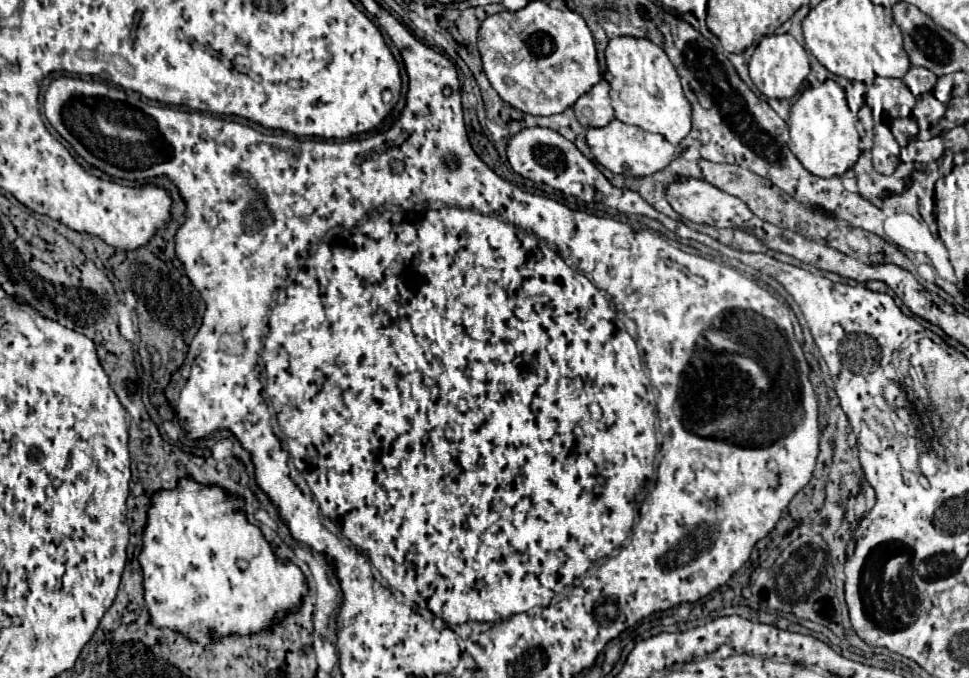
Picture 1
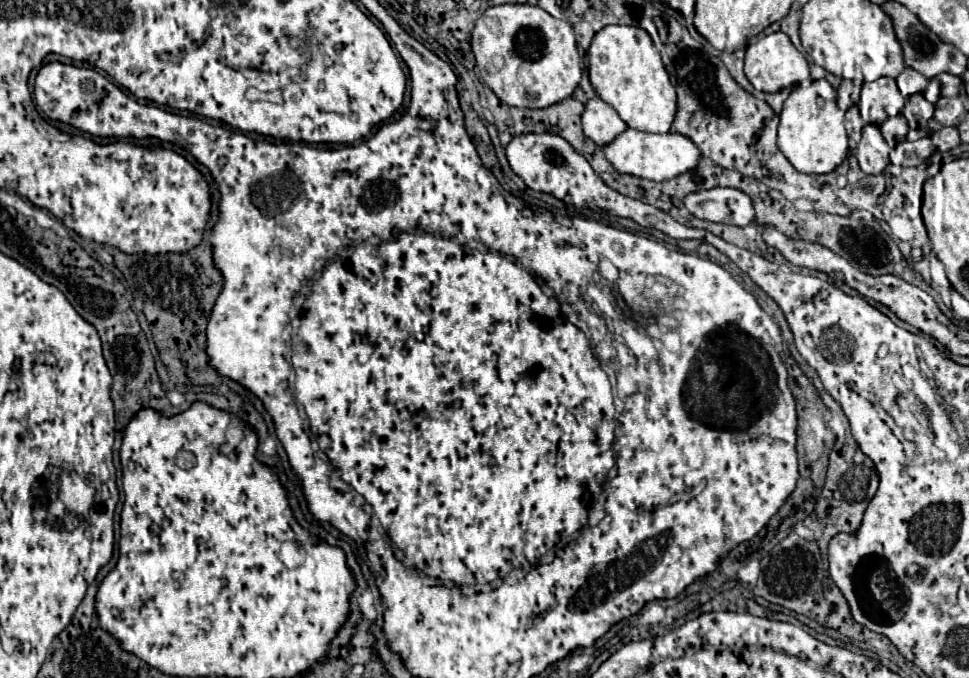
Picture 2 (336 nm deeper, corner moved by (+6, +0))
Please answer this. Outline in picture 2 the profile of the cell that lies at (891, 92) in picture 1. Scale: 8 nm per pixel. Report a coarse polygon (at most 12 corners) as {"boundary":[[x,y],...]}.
{"boundary":[[892,77],[864,83],[864,124],[901,113],[905,97]]}

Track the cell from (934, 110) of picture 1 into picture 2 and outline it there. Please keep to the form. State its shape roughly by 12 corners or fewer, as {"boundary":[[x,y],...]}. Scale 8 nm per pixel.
{"boundary":[[924,95],[906,99],[904,117],[909,131],[906,139],[928,137],[928,121],[934,105]]}

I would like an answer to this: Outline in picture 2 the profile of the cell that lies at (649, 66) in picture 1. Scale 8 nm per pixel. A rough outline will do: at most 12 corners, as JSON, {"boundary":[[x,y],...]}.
{"boundary":[[606,25],[590,83],[638,131],[668,133],[676,89],[650,35]]}

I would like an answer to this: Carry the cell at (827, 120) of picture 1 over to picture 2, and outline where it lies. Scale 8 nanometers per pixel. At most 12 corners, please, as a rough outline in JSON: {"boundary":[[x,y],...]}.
{"boundary":[[826,79],[792,89],[778,147],[800,173],[848,157]]}

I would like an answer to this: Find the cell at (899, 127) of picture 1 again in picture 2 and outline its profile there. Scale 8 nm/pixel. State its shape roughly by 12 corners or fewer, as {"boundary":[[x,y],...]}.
{"boundary":[[903,115],[888,118],[880,131],[888,145],[902,143],[908,133]]}

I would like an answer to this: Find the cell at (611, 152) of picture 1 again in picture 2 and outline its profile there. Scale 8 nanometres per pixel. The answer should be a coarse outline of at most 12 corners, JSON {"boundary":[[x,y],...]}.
{"boundary":[[622,131],[604,145],[618,173],[652,181],[696,167],[684,135]]}

